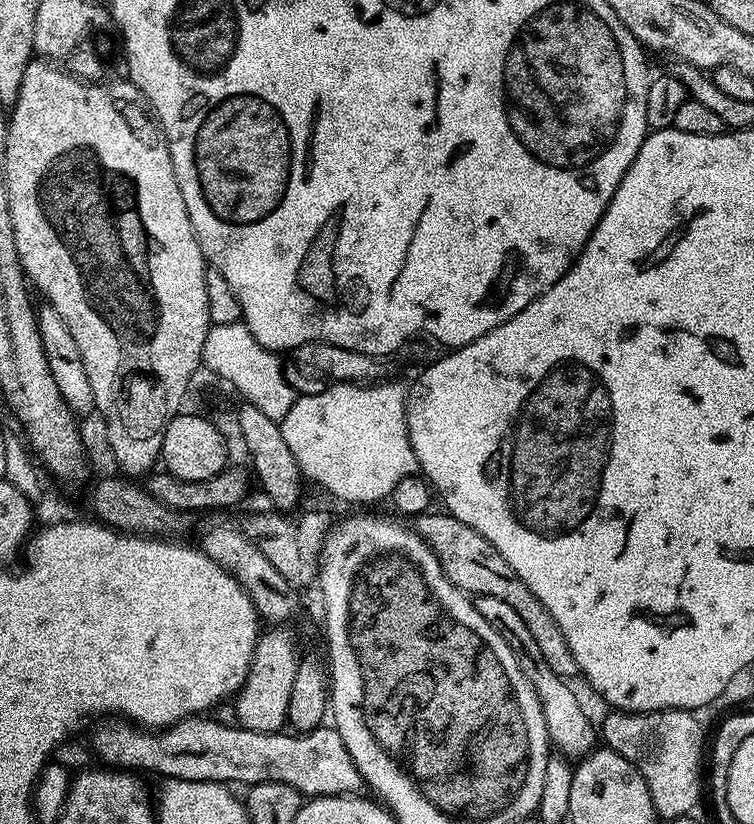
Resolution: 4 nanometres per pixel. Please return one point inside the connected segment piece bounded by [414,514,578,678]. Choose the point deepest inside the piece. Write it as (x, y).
(471, 561)

